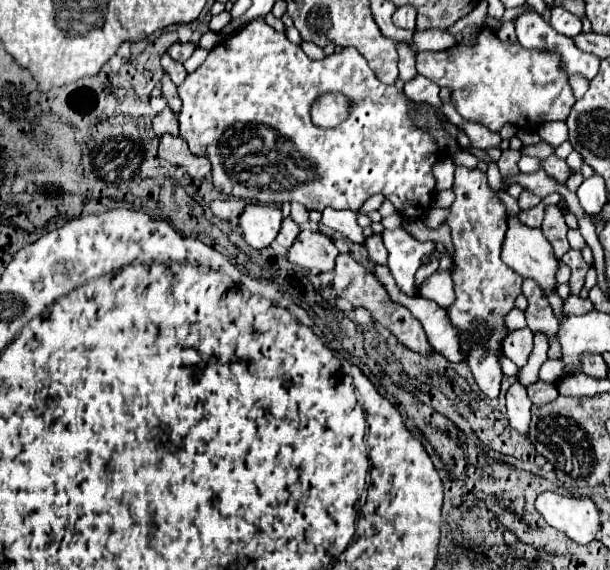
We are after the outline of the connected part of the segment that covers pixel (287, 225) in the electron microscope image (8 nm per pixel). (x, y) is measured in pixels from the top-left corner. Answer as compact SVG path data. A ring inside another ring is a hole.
M286 217L286 219L282 221L280 233L278 233L278 237L276 237L276 243L288 249L288 247L292 245L292 241L298 237L298 233L300 233L300 229L298 229L298 225L292 221L292 217Z

